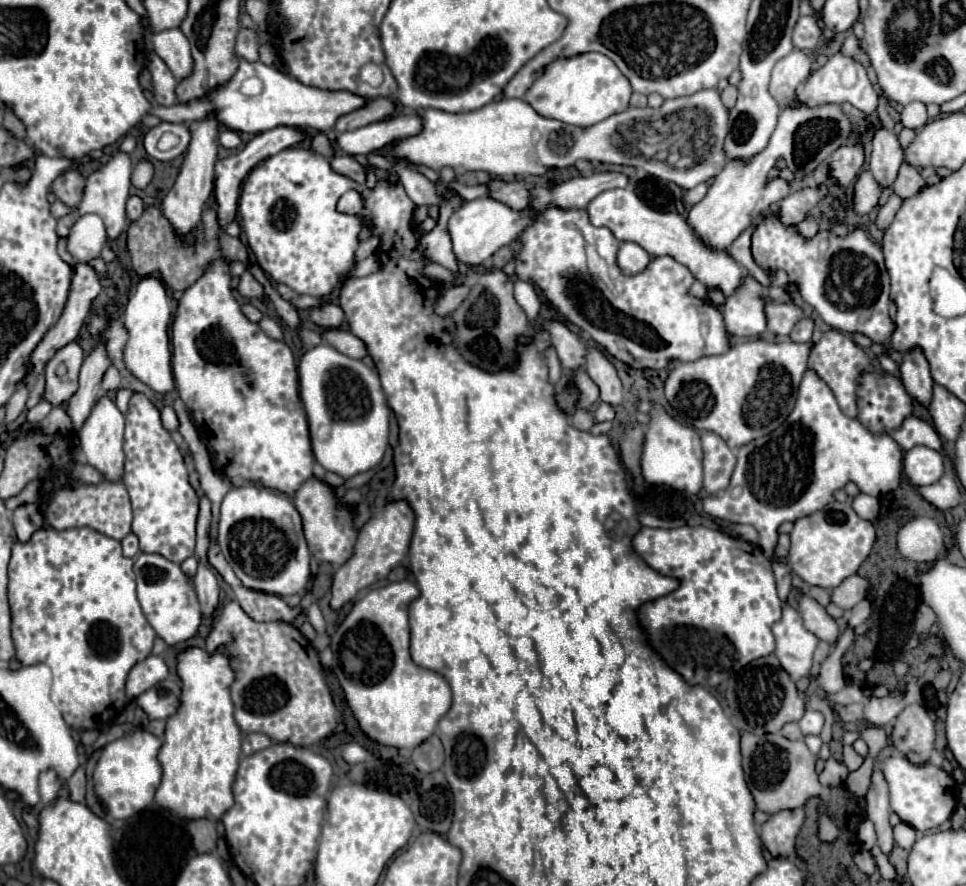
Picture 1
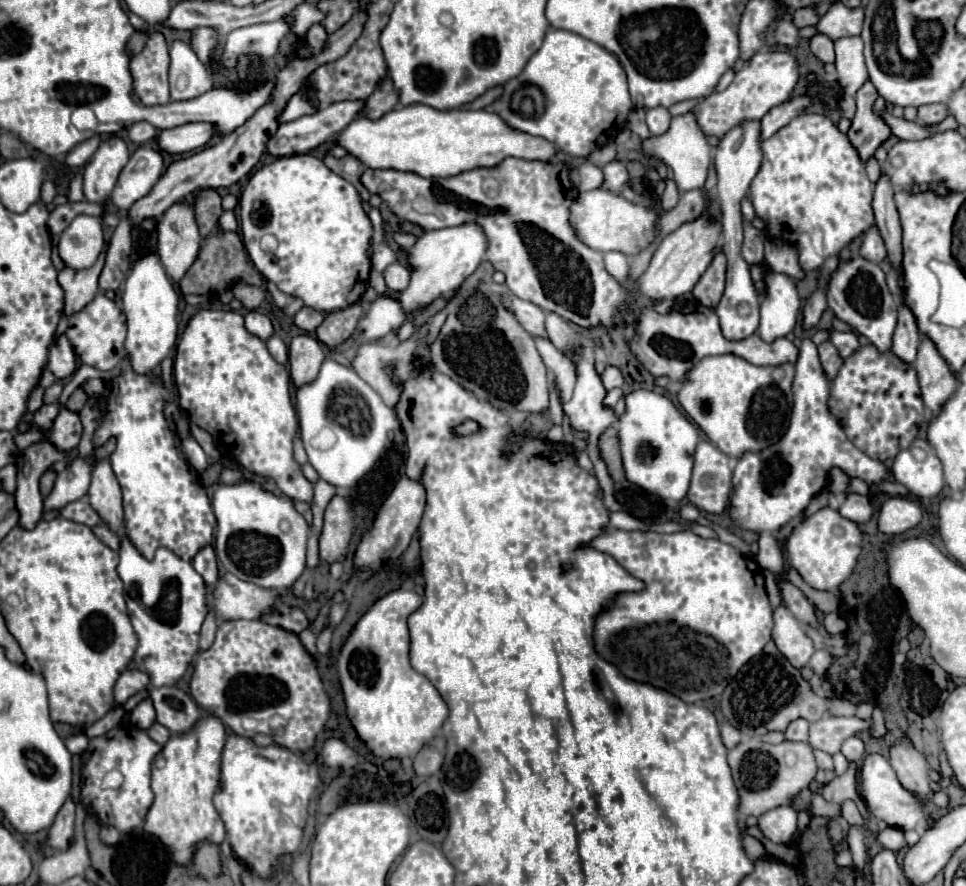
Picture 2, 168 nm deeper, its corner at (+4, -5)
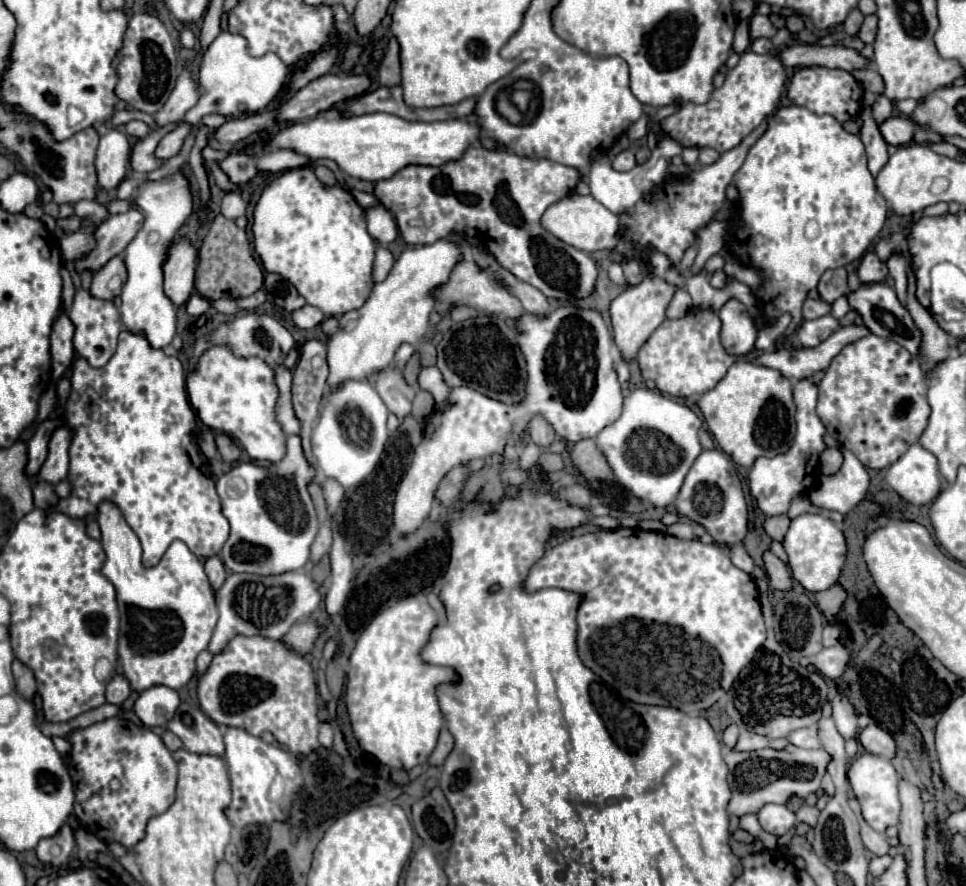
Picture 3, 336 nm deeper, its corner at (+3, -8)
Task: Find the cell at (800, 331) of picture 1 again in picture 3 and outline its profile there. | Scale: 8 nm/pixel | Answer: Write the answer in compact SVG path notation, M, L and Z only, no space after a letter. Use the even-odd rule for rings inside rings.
M839 267L839 269L829 269L823 273L821 281L819 281L819 295L821 299L833 303L835 299L839 299L841 295L847 293L847 269Z

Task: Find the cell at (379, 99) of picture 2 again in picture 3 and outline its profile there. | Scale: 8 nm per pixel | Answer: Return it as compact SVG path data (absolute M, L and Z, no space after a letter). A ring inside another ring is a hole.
M389 35L389 45L385 49L385 57L377 71L379 85L399 85L401 83L401 61L399 61L399 43L393 35Z

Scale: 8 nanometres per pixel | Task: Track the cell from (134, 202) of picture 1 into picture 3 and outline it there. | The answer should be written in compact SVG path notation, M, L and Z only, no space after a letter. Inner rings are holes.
M113 257L95 273L89 293L97 299L115 299L121 293L125 279L127 279L127 269L123 259Z

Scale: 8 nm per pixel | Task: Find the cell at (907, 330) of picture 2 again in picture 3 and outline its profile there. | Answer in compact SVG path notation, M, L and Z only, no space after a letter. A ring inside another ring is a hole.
M893 255L887 261L887 267L889 267L889 275L895 279L897 297L905 305L905 299L907 299L907 267L909 267L907 259L903 255Z

